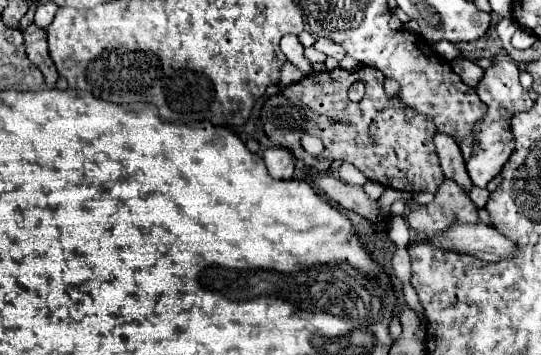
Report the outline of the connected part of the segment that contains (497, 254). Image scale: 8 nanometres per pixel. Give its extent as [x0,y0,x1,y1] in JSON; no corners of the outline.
[431,223,517,263]

